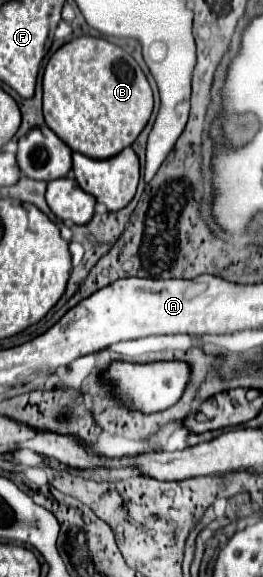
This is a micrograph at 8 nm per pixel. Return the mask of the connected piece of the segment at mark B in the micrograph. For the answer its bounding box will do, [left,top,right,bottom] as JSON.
[43,36,153,158]

